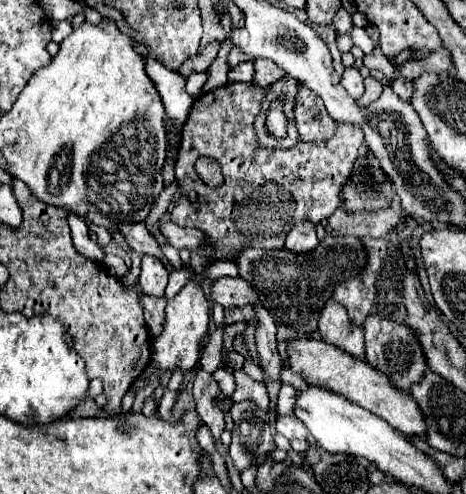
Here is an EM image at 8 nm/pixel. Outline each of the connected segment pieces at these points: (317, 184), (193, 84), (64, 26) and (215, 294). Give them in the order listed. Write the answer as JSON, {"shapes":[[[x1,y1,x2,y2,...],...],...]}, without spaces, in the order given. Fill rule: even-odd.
{"shapes":[[[227,83,223,87,217,87,215,91,203,93,195,103,187,117,187,123,183,125,181,133,181,147,179,147,179,159,175,165,175,179,179,183,179,189,183,191,183,197,179,201,189,201,187,193,193,191,197,195,195,211,171,211,171,221,181,227,195,227,205,235,205,243,201,249,191,251,191,269,197,275,205,275,207,267,219,259,225,261,237,261,235,255,247,247,255,249,283,249,287,231,291,231,297,223,311,221,321,223,327,219,341,203,339,193,343,187,343,181,351,175,353,161,357,159,357,149,363,143,363,131,355,125,339,123,335,135,329,141,321,143,297,143,289,149,267,149,261,147,255,135,255,117,261,111,261,99,267,95,265,87,257,87,253,83],[197,157,213,157,219,161,223,169,225,183,219,189,207,187,199,175,193,171,193,163]],[[193,73,193,75,191,75,191,79,187,79,189,95,191,95,193,99,197,99,197,97,203,93,203,91,201,91,201,87,203,87,205,79,207,79,207,73]],[[59,21,59,23,55,23,55,27,53,27,53,41,55,43,61,43,69,33,71,33,71,23,69,21]],[[223,277,213,283,211,287,211,299,219,305,227,307,245,307,245,305,259,305,259,297,253,287,249,287,247,281]]]}

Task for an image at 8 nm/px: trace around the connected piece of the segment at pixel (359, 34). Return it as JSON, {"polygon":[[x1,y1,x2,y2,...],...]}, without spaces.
{"polygon":[[353,26,350,31,350,36,353,44,359,47,364,54,369,54,375,48,375,43,368,36,364,28]]}

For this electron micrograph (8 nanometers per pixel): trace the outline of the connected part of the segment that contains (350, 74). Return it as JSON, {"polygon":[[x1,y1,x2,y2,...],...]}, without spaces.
{"polygon":[[345,67,341,75,341,85,347,89,347,93,353,99,359,99,363,95,363,77,357,67]]}

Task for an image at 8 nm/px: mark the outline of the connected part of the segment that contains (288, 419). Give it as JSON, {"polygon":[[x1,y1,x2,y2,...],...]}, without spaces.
{"polygon":[[281,415,281,417,277,417,275,427,287,439,307,439,307,435,309,435,307,427,295,415]]}

